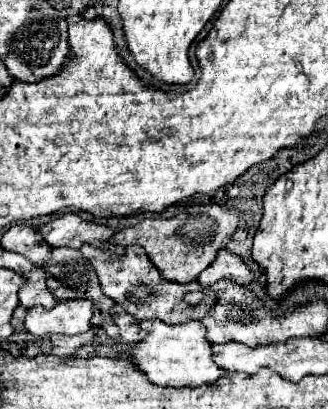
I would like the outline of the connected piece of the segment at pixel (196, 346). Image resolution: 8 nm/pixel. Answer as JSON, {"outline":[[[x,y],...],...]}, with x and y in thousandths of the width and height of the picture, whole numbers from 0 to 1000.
{"outline":[[[430,782],[424,797],[436,812],[448,812],[448,822],[405,846],[351,851],[351,870],[387,875],[454,924],[454,934],[485,944],[601,949],[607,939],[655,939],[680,914],[692,914],[662,905],[655,885],[643,885],[643,841],[631,836],[607,782],[570,787],[558,797],[509,797],[503,787]]]}

